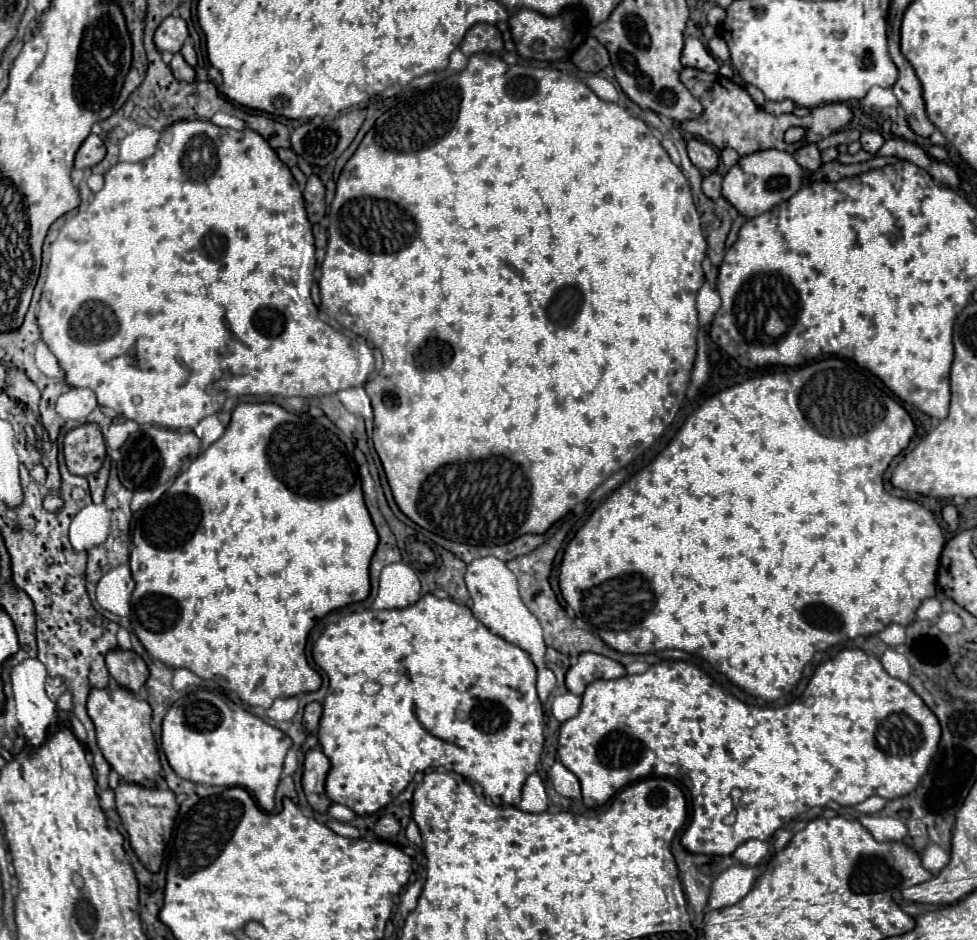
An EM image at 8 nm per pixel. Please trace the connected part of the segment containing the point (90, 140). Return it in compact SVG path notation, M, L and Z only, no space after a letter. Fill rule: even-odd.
M90 133L90 135L84 139L84 143L80 145L80 149L78 149L78 153L76 153L76 163L74 163L74 165L76 165L78 169L92 167L92 165L100 163L100 161L104 159L104 155L106 155L106 147L104 147L102 137Z

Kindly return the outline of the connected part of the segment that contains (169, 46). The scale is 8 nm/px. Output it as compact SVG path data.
M166 17L160 27L156 29L154 33L154 43L158 47L158 51L166 53L178 53L180 47L184 45L188 37L188 27L186 27L186 21L182 17Z

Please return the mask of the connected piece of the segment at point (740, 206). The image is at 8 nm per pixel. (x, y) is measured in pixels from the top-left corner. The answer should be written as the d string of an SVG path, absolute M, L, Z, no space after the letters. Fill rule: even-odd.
M766 149L756 151L752 155L744 155L724 177L722 181L722 197L744 217L752 219L758 217L770 207L776 207L778 203L790 199L800 187L804 179L804 169L796 163L796 159L790 153Z

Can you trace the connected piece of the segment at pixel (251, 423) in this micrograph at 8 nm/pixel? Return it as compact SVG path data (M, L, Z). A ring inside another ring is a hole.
M240 403L240 405L236 405L236 409L234 409L234 413L232 413L232 419L230 419L230 425L226 427L222 439L218 439L218 443L212 443L204 453L200 453L200 455L190 463L190 467L188 467L186 471L182 471L182 473L176 477L176 481L166 489L166 493L160 497L160 501L158 501L156 505L148 507L148 509L142 513L142 517L140 517L138 523L136 523L136 533L138 533L138 537L134 537L134 549L132 549L132 553L130 553L132 577L134 577L134 581L136 581L136 589L134 589L132 599L130 599L132 617L134 617L134 623L142 623L142 629L134 629L136 637L138 637L140 643L146 647L146 651L148 651L154 659L162 661L166 667L172 667L172 669L186 667L186 669L194 671L198 677L202 677L202 679L213 679L219 685L220 692L237 705L244 706L243 708L250 706L268 709L274 699L280 699L280 697L294 697L294 695L298 695L298 693L316 691L316 689L320 687L322 679L320 679L320 675L308 665L306 655L304 655L306 637L308 637L310 629L316 625L316 621L322 619L326 613L350 605L350 603L364 601L364 599L368 597L368 593L370 593L368 567L370 567L370 559L372 559L372 555L374 555L374 547L378 545L378 535L376 535L374 523L372 523L372 519L370 519L370 515L368 515L368 509L366 509L366 505L364 505L362 483L360 481L360 475L358 475L358 467L356 467L354 459L348 455L344 443L342 443L334 433L330 435L330 431L324 429L324 427L322 427L320 423L316 423L314 419L308 419L308 417L302 417L302 415L292 415L292 413L288 413L286 409L282 409L282 407L276 405L276 403ZM318 539L322 539L322 551L314 551L314 547L306 547L306 543L318 543Z

